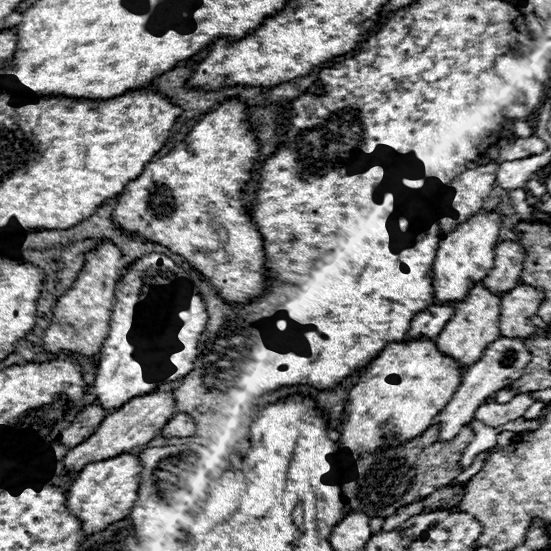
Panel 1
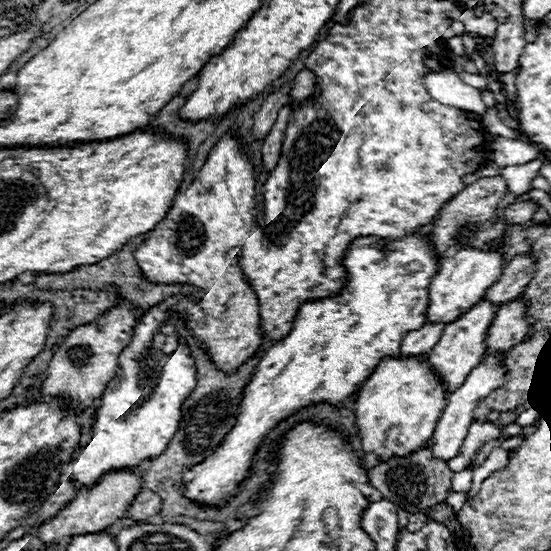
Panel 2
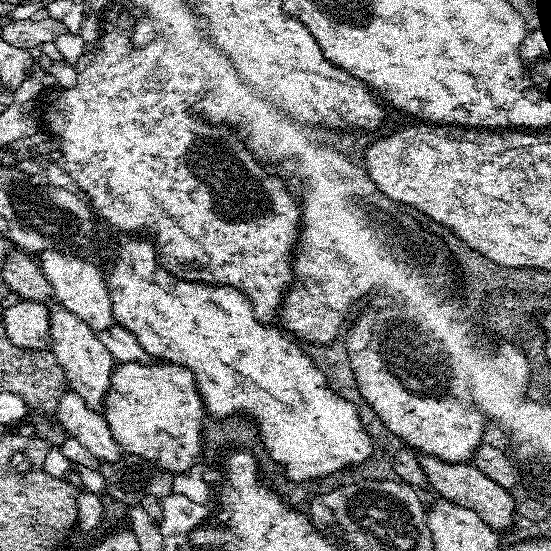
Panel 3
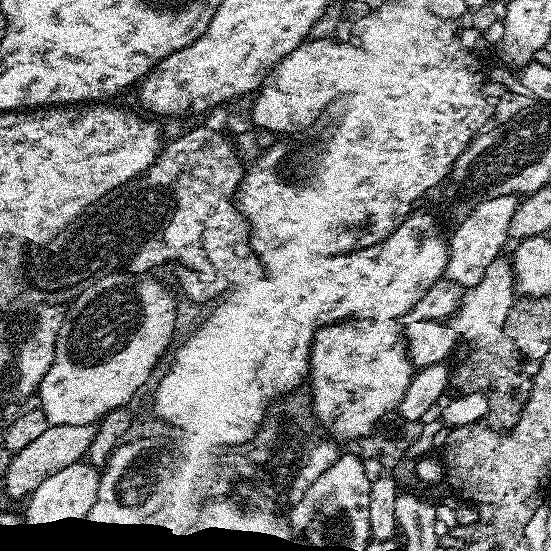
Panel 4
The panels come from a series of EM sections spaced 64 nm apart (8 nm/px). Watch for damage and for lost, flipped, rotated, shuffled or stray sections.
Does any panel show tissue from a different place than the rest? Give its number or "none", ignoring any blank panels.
none

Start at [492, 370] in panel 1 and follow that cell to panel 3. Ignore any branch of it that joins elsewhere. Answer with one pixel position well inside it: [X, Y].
[92, 430]

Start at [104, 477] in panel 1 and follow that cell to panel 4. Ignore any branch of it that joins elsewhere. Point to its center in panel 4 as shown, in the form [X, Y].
[56, 510]

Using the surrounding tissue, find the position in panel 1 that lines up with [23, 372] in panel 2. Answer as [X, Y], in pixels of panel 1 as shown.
[15, 340]

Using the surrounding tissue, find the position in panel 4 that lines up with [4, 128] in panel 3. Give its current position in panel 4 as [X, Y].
[543, 75]

